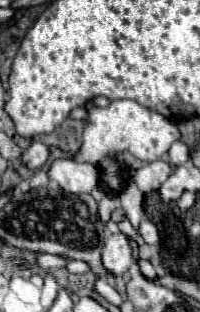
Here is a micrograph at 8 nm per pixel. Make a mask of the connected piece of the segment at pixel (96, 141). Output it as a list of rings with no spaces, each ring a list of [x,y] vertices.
[[[88,100],[88,104],[84,108],[88,112],[88,118],[86,118],[86,128],[84,128],[82,148],[76,156],[76,160],[98,164],[102,170],[102,184],[110,192],[118,192],[124,184],[124,172],[120,172],[122,162],[118,162],[114,158],[116,152],[128,150],[130,154],[134,154],[140,160],[154,162],[154,160],[164,158],[168,148],[172,146],[172,142],[176,142],[180,138],[180,130],[172,120],[168,120],[168,118],[164,120],[164,116],[160,116],[156,110],[144,108],[136,100],[114,100],[106,108],[100,108],[92,100]]]

